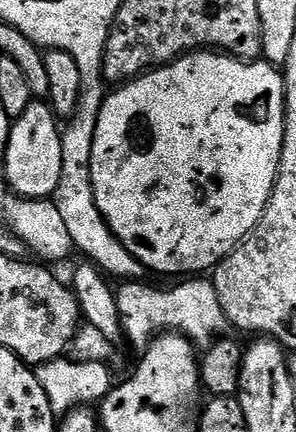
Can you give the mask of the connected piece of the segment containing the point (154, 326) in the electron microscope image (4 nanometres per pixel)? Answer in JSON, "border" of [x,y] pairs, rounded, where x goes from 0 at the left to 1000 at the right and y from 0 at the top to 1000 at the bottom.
{"border":[[[669,639],[561,671],[534,671],[497,657],[483,650],[422,650],[392,676],[416,775],[463,810],[497,806],[551,769],[591,769],[659,794],[689,787],[682,794],[703,796],[733,778],[760,775],[764,764],[774,766],[770,738],[713,646]]]}

